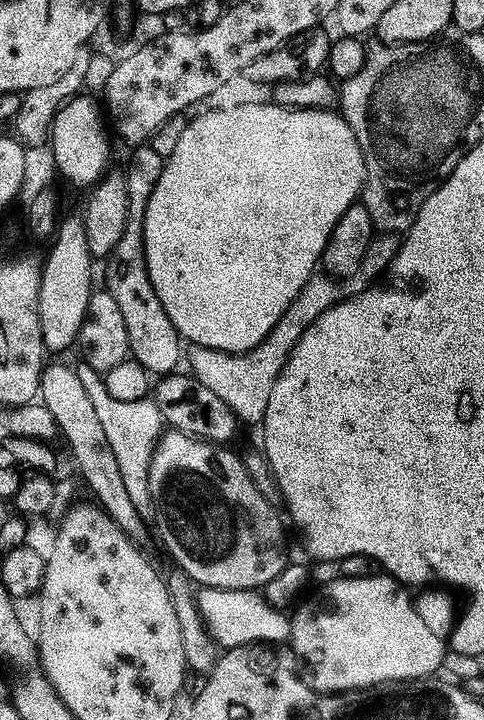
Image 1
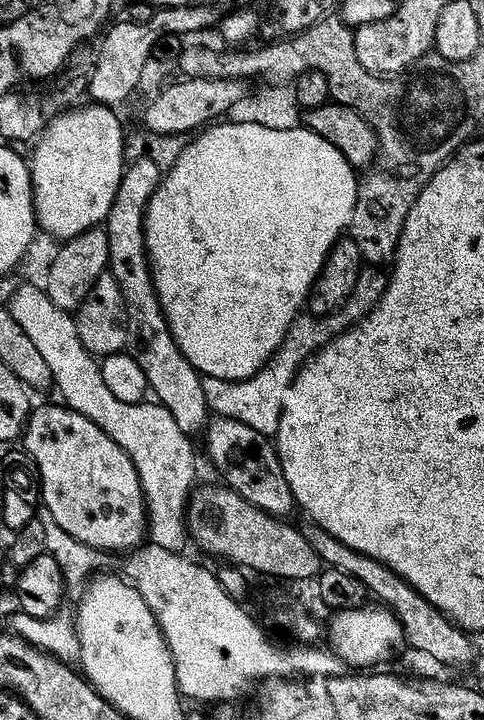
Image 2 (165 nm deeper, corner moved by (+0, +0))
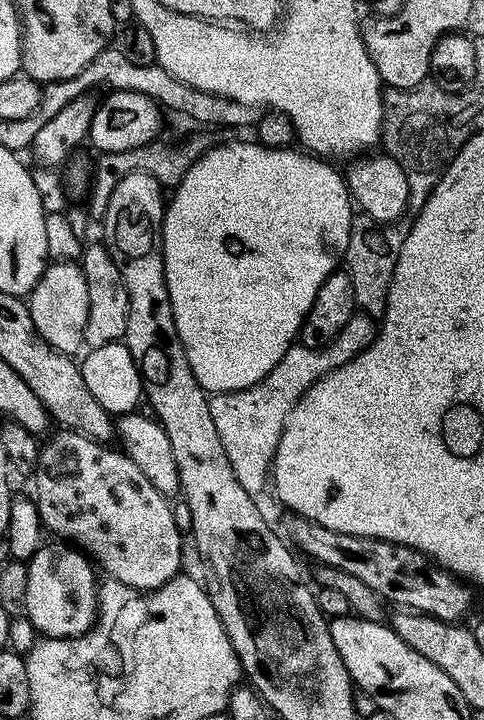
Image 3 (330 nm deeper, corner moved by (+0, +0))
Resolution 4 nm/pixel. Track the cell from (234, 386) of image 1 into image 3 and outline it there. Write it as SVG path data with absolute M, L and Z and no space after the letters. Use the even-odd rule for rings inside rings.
M357 314L350 318L350 322L346 322L346 330L338 334L333 344L325 348L294 346L258 386L241 392L222 392L211 397L214 426L218 430L218 438L222 438L226 458L230 458L230 466L234 466L234 474L242 484L242 490L259 494L267 484L269 487L278 446L294 406L298 406L300 399L319 380L326 379L334 370L354 362L358 354L370 350L377 335L377 321L371 316Z

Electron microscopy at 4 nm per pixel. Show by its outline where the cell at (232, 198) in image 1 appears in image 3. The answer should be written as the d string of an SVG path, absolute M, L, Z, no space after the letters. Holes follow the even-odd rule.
M225 142L220 147L206 153L193 168L186 174L183 182L175 188L171 193L170 203L167 205L164 213L164 269L166 270L166 286L170 290L170 302L174 306L174 322L178 330L178 338L182 342L182 346L186 350L186 358L190 358L190 370L194 370L194 378L198 378L198 382L209 394L219 394L222 392L241 392L247 388L258 386L266 377L274 370L274 366L278 366L278 362L282 362L282 358L286 358L286 354L297 343L302 326L308 320L310 310L314 306L314 298L318 298L318 290L322 290L322 286L326 282L326 278L330 278L333 272L341 267L342 261L348 255L348 247L350 246L350 234L352 233L352 221L354 219L354 201L352 193L348 190L347 179L343 175L340 176L335 172L333 165L323 158L317 158L311 154L300 152L288 152L287 147L283 148L266 148L259 142L253 144L231 144Z

